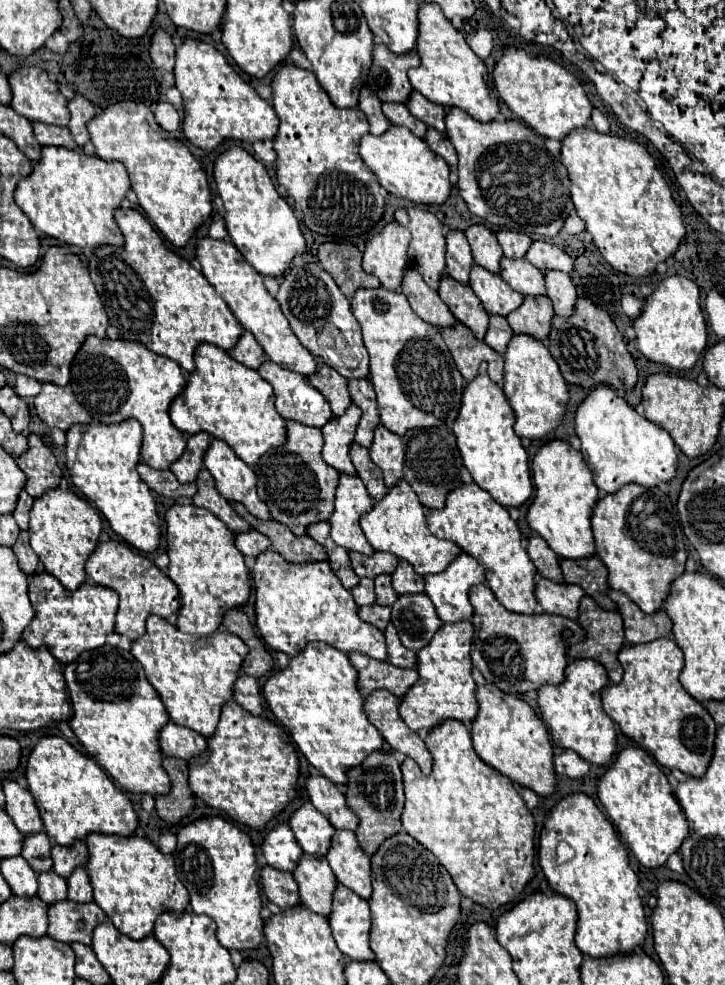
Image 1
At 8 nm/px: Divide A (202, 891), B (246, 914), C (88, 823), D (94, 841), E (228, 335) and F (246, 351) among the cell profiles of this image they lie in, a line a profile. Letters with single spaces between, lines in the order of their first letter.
A B
C
D
E
F

